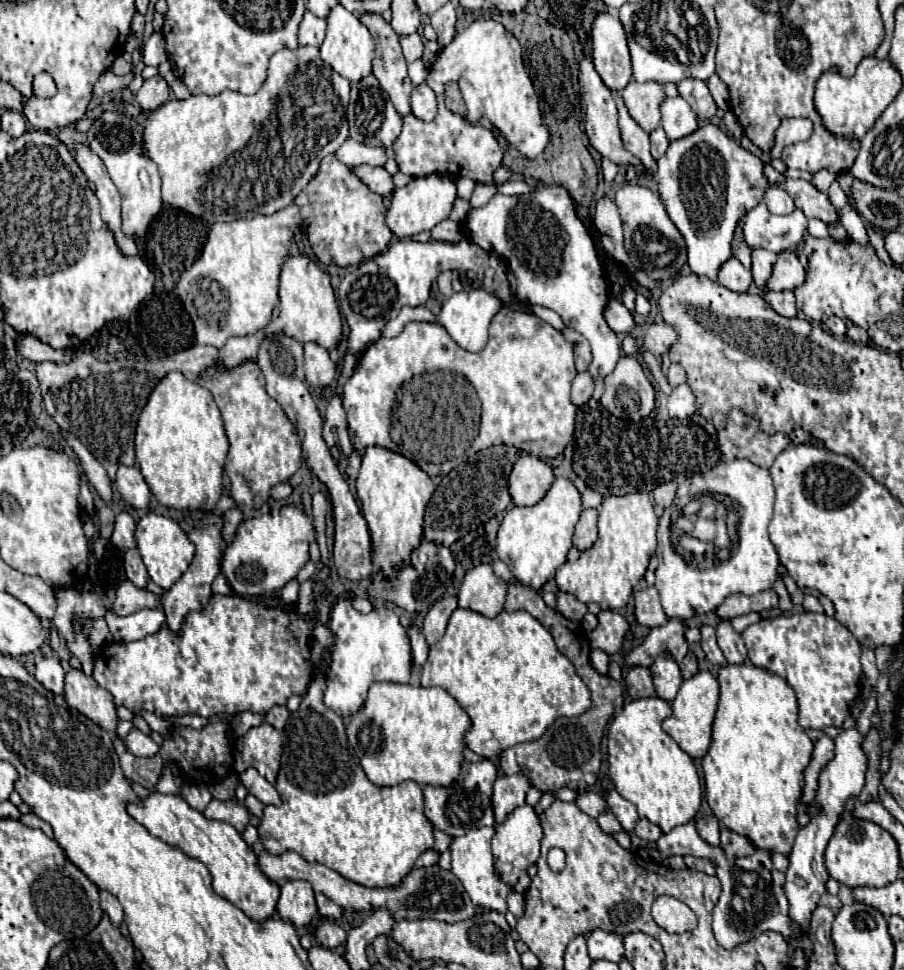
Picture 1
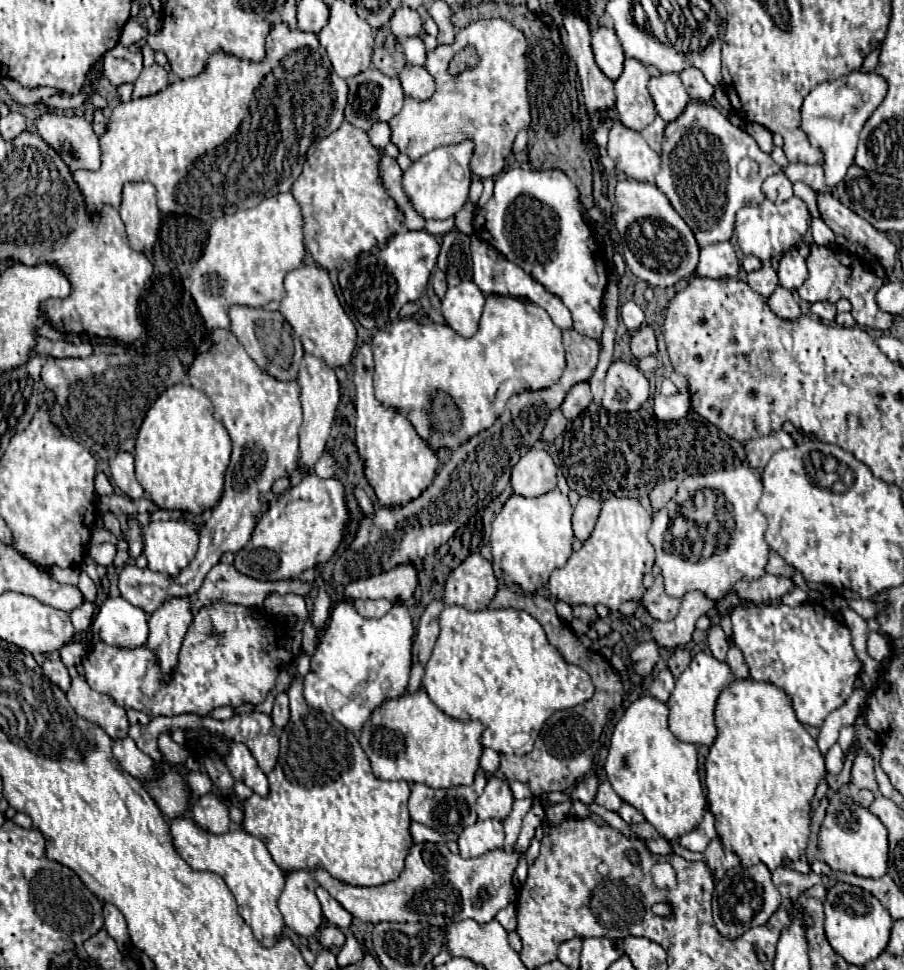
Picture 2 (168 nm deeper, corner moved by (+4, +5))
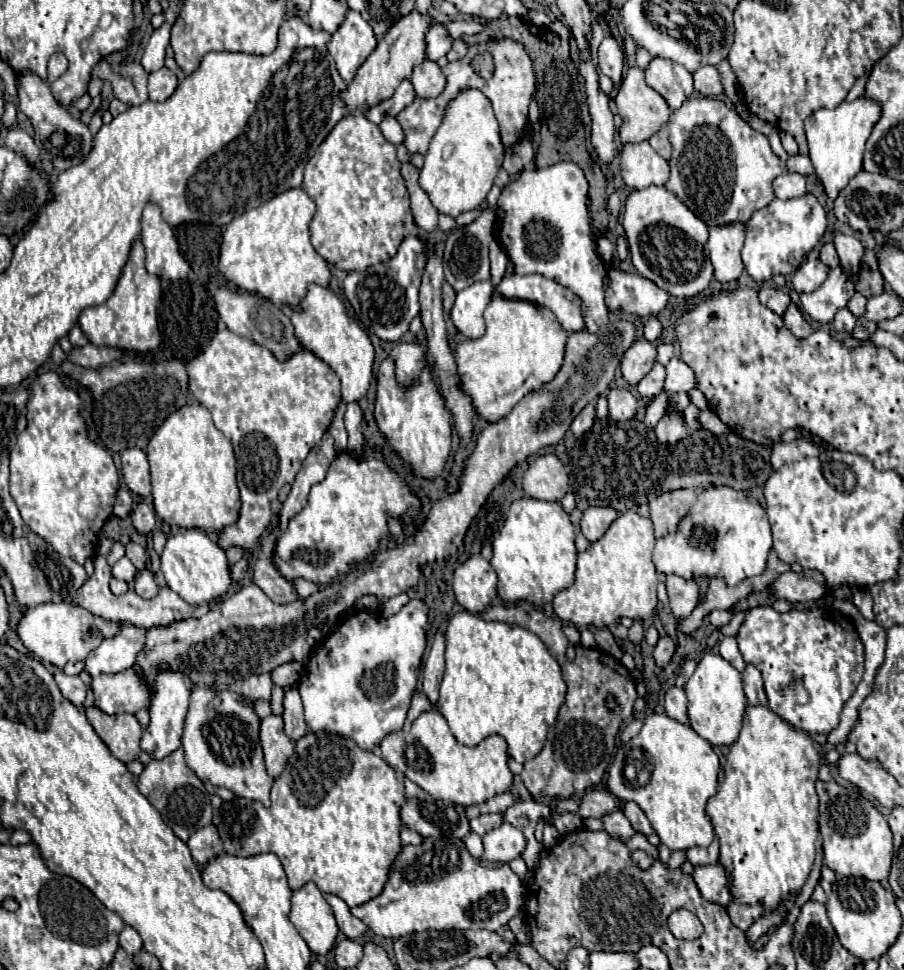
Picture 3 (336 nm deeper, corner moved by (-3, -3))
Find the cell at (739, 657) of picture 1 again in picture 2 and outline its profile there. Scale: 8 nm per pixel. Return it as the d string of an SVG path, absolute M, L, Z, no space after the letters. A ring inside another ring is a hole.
M731 642L729 644L729 652L727 652L727 660L725 660L731 668L731 672L737 676L737 678L747 678L749 676L749 670L747 670L747 664L743 660L743 654L741 650Z

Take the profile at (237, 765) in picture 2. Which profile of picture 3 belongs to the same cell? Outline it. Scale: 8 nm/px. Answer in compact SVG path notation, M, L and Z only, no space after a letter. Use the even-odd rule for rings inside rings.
M192 688L190 692L190 710L184 722L184 758L188 768L202 780L212 786L224 786L236 796L256 800L264 806L270 804L272 778L266 774L264 754L260 746L260 718L254 712L254 704L230 690L212 690L212 688ZM214 698L220 698L220 704L212 704Z

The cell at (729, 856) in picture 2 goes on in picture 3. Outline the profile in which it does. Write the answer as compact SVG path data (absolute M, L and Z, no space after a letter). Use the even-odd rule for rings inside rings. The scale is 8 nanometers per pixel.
M716 864L716 866L696 866L692 876L694 876L694 882L696 882L704 900L720 904L722 908L728 908L728 904L730 904L728 874L720 864Z

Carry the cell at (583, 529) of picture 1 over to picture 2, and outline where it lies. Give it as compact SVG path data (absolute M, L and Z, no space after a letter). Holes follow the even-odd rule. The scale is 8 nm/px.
M589 496L579 500L579 504L575 506L575 512L573 512L573 532L575 532L577 540L585 542L591 536L599 512L601 512L601 502L597 502Z

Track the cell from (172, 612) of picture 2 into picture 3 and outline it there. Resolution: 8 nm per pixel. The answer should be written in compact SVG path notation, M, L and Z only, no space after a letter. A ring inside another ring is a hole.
M160 672L156 686L154 686L154 698L150 704L150 726L146 728L140 748L144 752L148 752L150 756L154 756L156 760L166 758L168 754L172 754L174 750L178 750L182 746L180 738L182 738L182 724L184 724L184 716L188 712L188 696L190 696L190 688L184 680L182 674L178 672Z

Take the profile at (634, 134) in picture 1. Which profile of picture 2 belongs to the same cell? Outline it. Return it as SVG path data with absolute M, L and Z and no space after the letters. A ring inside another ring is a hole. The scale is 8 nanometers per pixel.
M615 120L611 126L607 154L615 160L617 168L633 180L651 184L659 172L659 154L647 146L637 130L623 126L619 120Z

